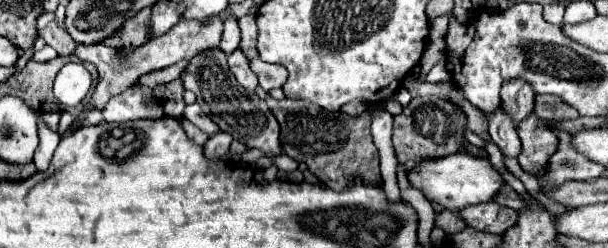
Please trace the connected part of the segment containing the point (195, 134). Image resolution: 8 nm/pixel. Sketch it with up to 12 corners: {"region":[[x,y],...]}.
{"region":[[180,119],[186,135],[194,143],[204,145],[208,135],[192,125],[188,119]]}

